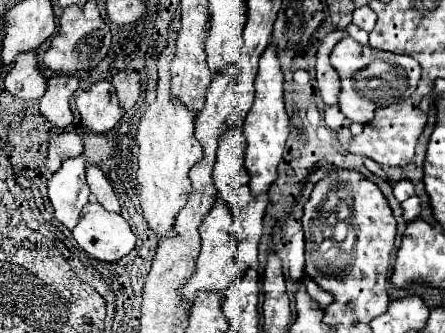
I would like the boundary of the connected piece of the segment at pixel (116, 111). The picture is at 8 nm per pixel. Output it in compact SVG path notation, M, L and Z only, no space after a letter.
M99 81L77 97L77 111L83 123L95 133L111 131L123 117L117 93L111 81Z

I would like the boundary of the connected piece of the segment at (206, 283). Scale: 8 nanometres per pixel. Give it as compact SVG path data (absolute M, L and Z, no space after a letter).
M217 195L215 205L211 207L207 217L199 225L199 233L201 233L201 253L197 257L197 269L191 275L191 279L187 281L187 285L181 289L187 307L191 307L193 297L199 289L203 289L203 291L217 291L217 289L227 291L229 283L239 275L237 239L233 233L233 217L231 217L231 209L227 209L227 203L219 195Z

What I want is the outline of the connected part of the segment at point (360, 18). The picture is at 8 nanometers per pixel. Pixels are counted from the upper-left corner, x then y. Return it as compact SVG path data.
M369 5L359 7L359 9L353 11L353 23L355 23L359 29L367 31L367 33L373 31L373 27L375 27L375 19L377 19L377 15L375 15L375 11L373 11Z

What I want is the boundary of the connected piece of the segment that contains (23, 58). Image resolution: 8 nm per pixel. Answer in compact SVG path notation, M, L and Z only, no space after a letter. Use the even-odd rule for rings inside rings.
M27 51L17 57L13 69L5 79L5 87L19 99L41 99L47 89L47 79L39 69L35 51Z

